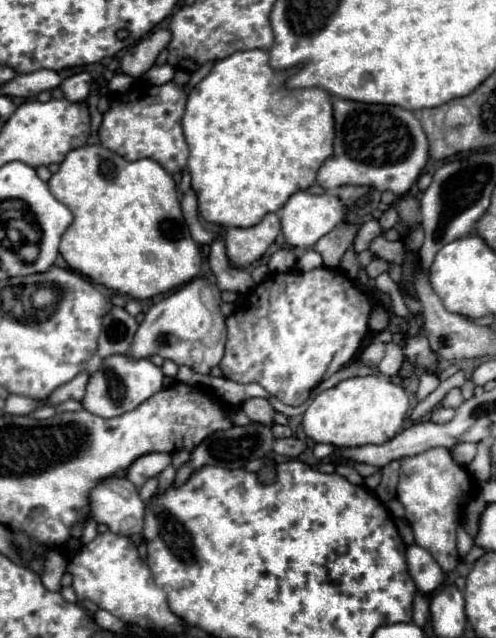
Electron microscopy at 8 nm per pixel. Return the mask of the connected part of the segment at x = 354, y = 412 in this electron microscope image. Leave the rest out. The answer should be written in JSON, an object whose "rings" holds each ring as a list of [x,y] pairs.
{"rings":[[[358,376],[342,380],[334,388],[314,396],[312,404],[304,412],[302,428],[314,442],[332,444],[338,448],[384,444],[400,432],[408,408],[410,402],[402,386],[382,376]]]}

